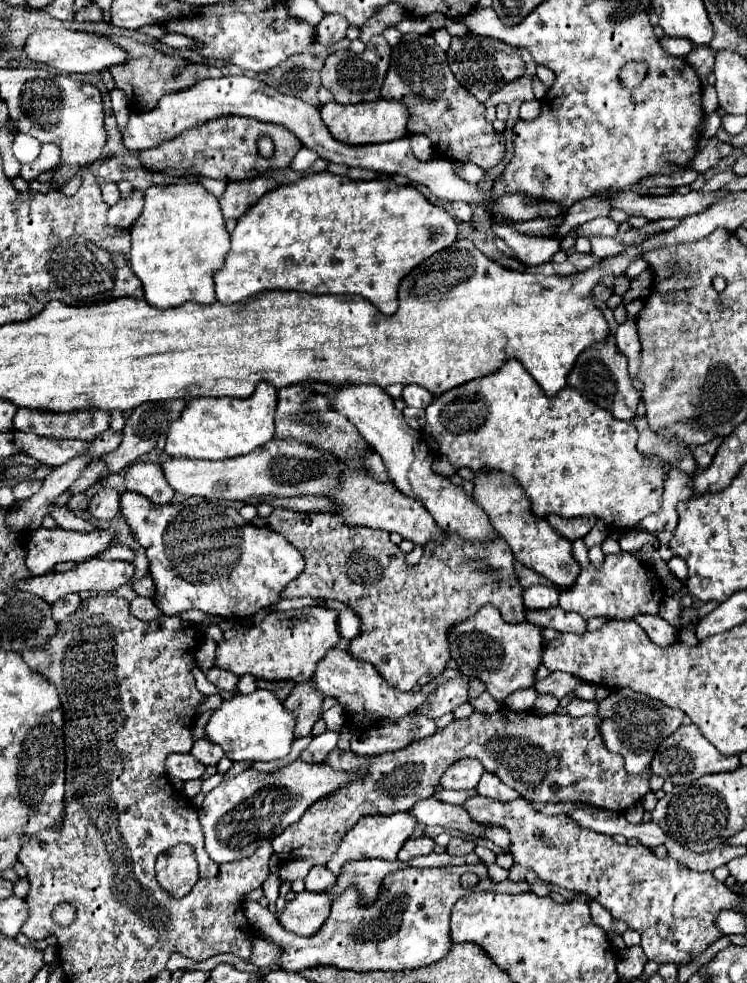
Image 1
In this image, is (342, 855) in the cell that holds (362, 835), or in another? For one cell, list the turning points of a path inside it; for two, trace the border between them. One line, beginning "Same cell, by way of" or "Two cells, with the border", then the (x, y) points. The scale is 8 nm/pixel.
Same cell, by way of (354, 847)

